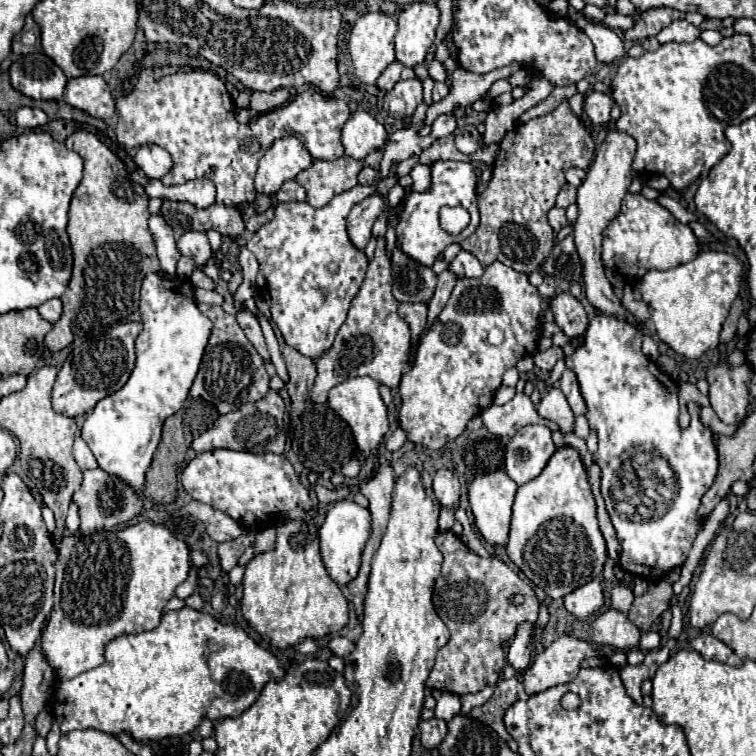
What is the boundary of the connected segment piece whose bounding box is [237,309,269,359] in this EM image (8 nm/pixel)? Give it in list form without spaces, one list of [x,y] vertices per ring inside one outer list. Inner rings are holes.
[[[239,309],[239,311],[237,311],[237,321],[239,321],[241,329],[245,331],[247,339],[249,339],[249,341],[253,343],[253,347],[259,351],[259,355],[261,355],[263,359],[269,359],[269,351],[267,351],[265,339],[263,339],[263,333],[261,333],[261,325],[259,325],[255,313]]]

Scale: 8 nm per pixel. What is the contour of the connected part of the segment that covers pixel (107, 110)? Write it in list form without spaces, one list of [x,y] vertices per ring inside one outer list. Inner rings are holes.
[[[83,75],[69,79],[63,99],[71,107],[99,119],[109,119],[115,113],[111,89],[101,75]]]

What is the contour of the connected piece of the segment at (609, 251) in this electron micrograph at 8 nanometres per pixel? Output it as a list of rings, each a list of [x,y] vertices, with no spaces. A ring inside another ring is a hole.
[[[627,193],[619,215],[603,231],[603,265],[623,275],[629,283],[637,283],[647,271],[667,271],[687,261],[693,261],[699,253],[699,241],[691,227],[679,223],[657,201],[645,199],[641,193]]]

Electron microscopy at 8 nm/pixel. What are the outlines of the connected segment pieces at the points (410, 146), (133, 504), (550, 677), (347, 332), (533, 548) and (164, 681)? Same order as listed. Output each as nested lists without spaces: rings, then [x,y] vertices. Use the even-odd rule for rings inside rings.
[[[419,105],[419,109],[415,111],[415,115],[411,117],[411,123],[405,129],[395,131],[383,151],[383,161],[381,161],[381,169],[379,169],[379,177],[387,177],[389,167],[395,163],[395,159],[409,159],[411,155],[419,155],[423,149],[427,149],[433,139],[431,137],[421,137],[419,129],[425,125],[425,111],[427,105]]]
[[[93,469],[83,473],[83,483],[81,489],[73,495],[73,501],[79,505],[79,515],[81,515],[81,533],[95,533],[99,529],[113,529],[121,523],[131,521],[137,517],[143,509],[141,497],[123,481],[117,477],[111,477],[103,469]]]
[[[569,635],[555,639],[525,671],[523,685],[527,695],[537,695],[549,687],[573,681],[577,677],[575,669],[579,669],[579,663],[593,655],[601,653],[581,639],[573,639]]]
[[[377,239],[375,259],[369,263],[367,275],[363,285],[359,287],[359,293],[351,301],[349,315],[345,323],[341,325],[331,349],[323,353],[317,363],[317,377],[311,387],[311,401],[315,403],[327,403],[327,393],[335,385],[343,383],[345,379],[369,375],[381,385],[387,385],[389,389],[397,389],[405,363],[409,359],[411,349],[411,333],[407,329],[407,323],[397,315],[397,301],[391,293],[391,265],[385,259],[385,239]]]
[[[559,447],[545,469],[533,481],[517,489],[511,533],[505,549],[525,577],[551,599],[561,599],[577,587],[601,577],[607,561],[607,547],[597,525],[597,505],[587,469],[573,447]]]
[[[183,607],[165,613],[159,627],[153,631],[113,639],[105,649],[103,665],[85,671],[75,679],[59,681],[53,695],[53,711],[55,705],[61,709],[63,733],[93,727],[111,735],[129,731],[137,741],[181,737],[199,727],[203,719],[219,721],[223,717],[239,717],[255,703],[269,681],[281,681],[283,675],[285,667],[281,659],[269,649],[263,649],[237,623],[221,623],[211,615]]]

